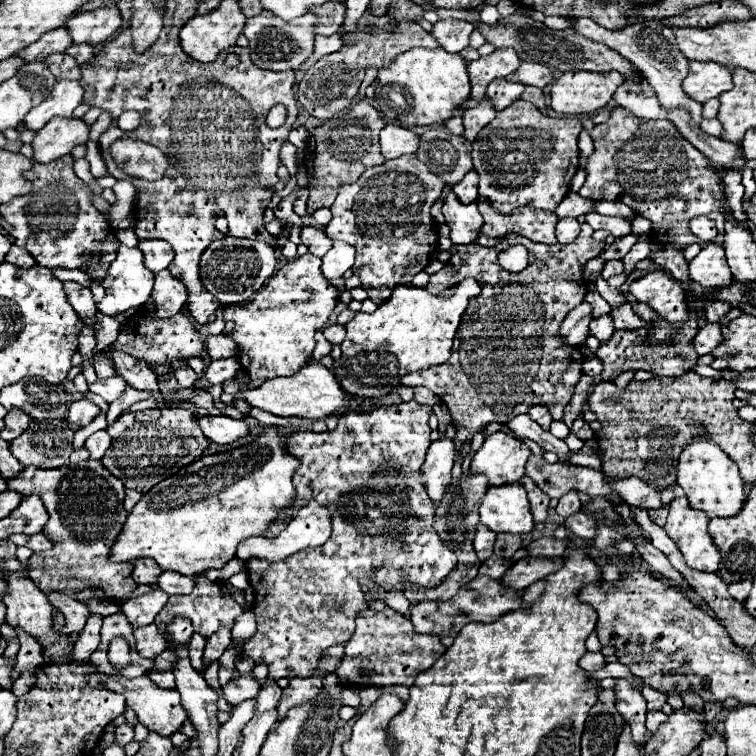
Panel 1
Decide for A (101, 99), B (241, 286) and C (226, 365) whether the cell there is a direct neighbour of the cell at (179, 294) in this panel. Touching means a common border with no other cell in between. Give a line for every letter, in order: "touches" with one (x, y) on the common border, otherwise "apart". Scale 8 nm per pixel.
A: touches (182, 285)
B: apart
C: apart

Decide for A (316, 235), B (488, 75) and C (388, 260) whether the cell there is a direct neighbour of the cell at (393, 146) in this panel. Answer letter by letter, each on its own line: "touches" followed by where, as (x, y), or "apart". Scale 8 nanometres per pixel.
A: apart
B: apart
C: touches (399, 156)

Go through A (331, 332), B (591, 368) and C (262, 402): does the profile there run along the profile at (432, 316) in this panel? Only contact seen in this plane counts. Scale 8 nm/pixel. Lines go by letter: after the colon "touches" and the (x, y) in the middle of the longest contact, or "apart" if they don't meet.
A: touches (344, 335)
B: apart
C: touches (339, 384)

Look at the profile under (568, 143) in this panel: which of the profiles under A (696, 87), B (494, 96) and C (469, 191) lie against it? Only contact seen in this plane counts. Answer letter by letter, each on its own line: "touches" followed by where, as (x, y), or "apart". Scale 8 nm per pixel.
A: apart
B: touches (508, 105)
C: touches (478, 181)

